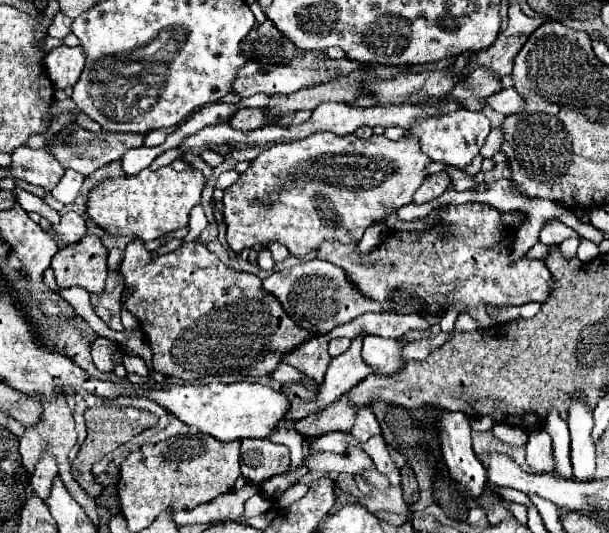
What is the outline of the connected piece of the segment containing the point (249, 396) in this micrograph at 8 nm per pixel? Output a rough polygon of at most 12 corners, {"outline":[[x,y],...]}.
{"outline":[[251,382],[141,394],[217,440],[269,438],[285,394]]}

